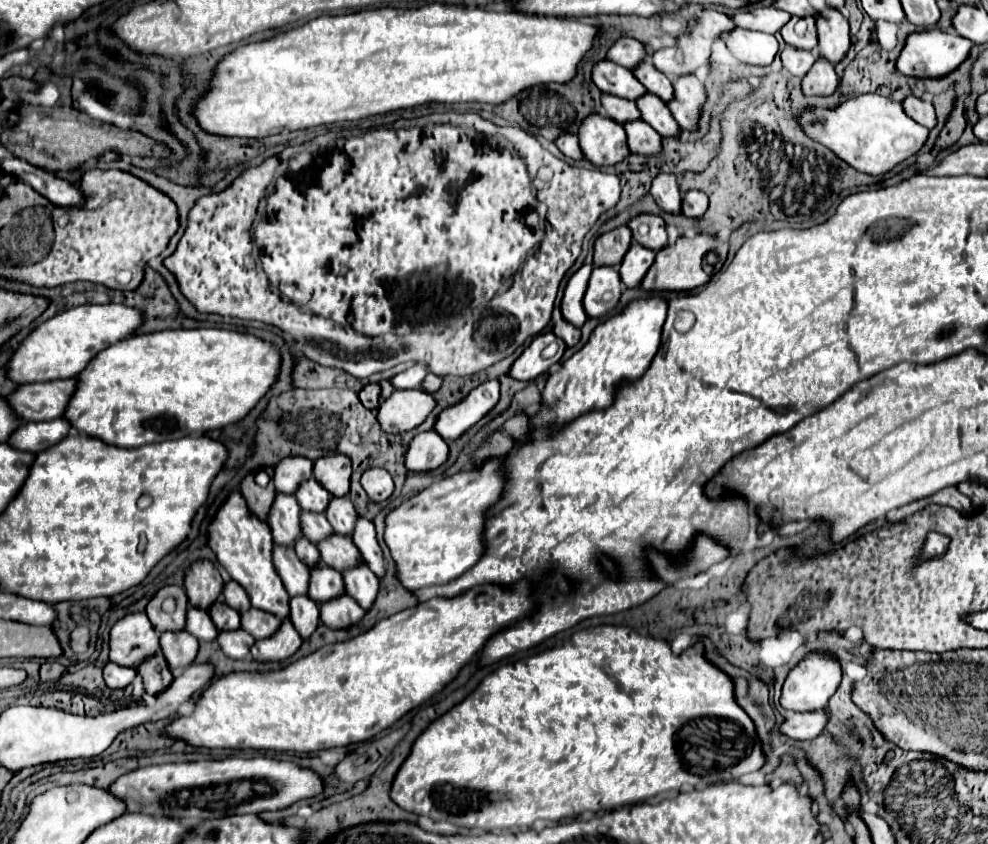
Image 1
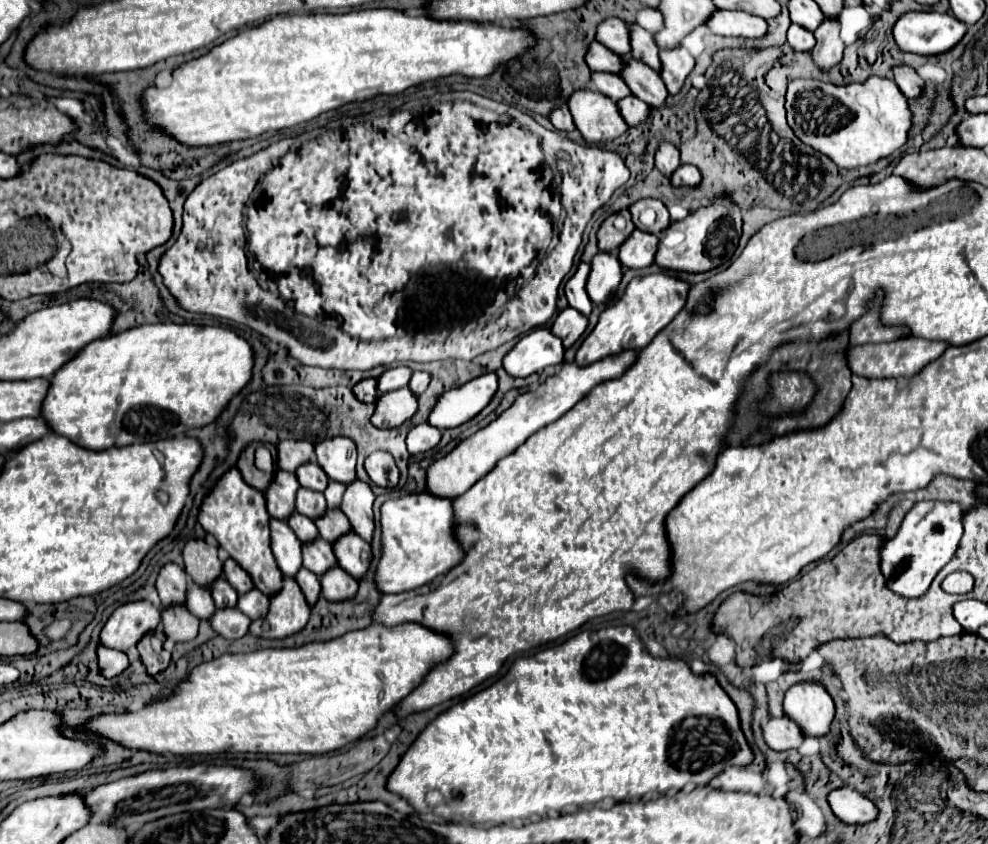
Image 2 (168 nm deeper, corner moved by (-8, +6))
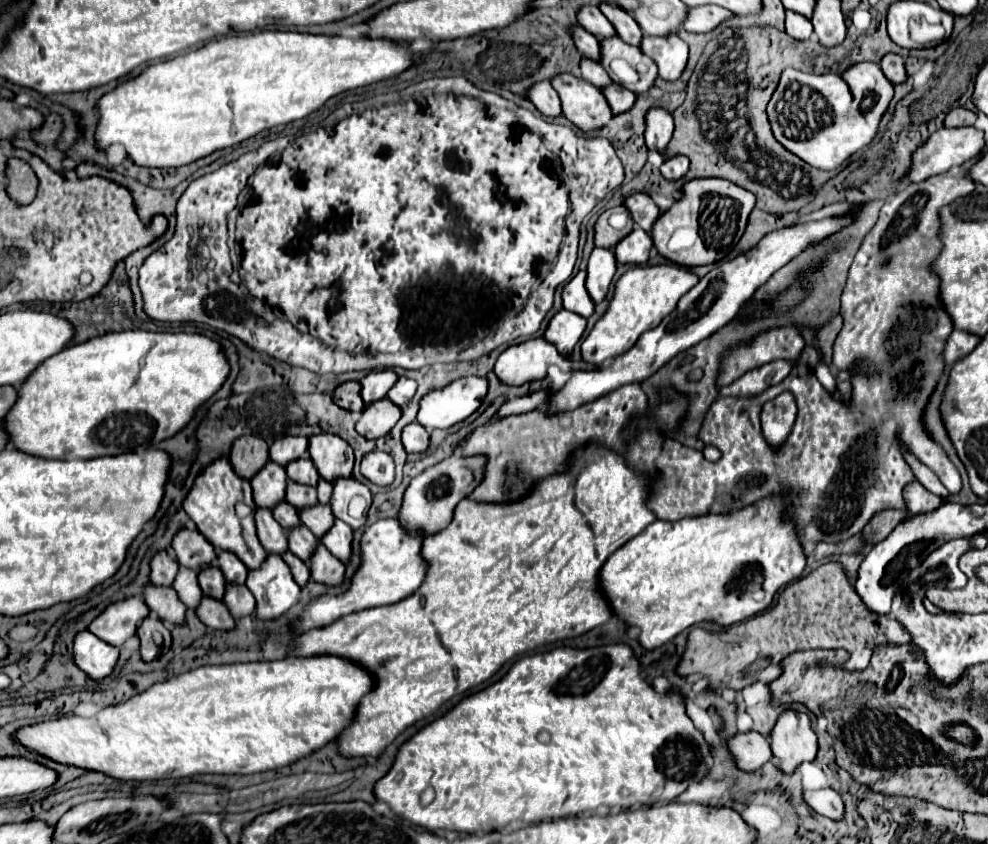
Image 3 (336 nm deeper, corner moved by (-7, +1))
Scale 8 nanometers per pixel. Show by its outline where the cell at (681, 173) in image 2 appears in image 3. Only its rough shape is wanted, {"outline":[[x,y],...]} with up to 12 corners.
{"outline":[[685,156],[669,158],[661,174],[671,182],[689,172]]}

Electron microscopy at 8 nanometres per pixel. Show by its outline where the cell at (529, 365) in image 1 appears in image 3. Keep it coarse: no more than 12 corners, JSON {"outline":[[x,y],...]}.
{"outline":[[545,338],[503,350],[495,374],[521,386],[545,378],[549,366],[571,372]]}

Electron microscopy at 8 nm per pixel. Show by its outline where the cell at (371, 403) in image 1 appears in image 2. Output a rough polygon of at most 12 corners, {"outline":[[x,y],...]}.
{"outline":[[362,379],[354,387],[354,397],[362,403],[376,401],[376,379]]}

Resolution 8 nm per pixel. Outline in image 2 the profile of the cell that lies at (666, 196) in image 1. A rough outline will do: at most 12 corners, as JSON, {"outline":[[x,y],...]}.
{"outline":[[660,143],[654,159],[664,175],[680,165],[678,147]]}

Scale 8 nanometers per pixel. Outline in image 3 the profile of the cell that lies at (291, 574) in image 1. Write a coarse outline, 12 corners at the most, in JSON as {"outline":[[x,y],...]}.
{"outline":[[257,508],[255,524],[265,552],[283,556],[287,532],[271,510]]}

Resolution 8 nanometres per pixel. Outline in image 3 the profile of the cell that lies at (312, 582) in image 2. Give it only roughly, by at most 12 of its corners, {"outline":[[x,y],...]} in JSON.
{"outline":[[291,552],[283,556],[299,586],[311,578],[309,566]]}

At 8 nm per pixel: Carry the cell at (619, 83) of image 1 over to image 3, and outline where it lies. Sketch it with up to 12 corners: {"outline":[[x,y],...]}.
{"outline":[[581,26],[573,28],[581,56],[601,60],[601,42]]}

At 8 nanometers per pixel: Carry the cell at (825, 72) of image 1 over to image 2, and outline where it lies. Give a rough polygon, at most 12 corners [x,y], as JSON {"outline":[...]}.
{"outline":[[826,17],[814,31],[814,61],[828,69],[846,47],[840,21]]}

